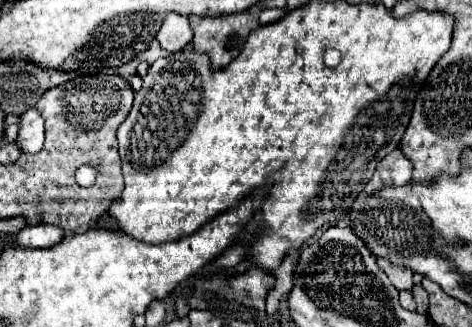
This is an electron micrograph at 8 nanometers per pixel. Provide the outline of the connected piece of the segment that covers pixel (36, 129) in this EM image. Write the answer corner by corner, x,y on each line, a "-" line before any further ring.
28,109
20,117
20,129
16,145
22,153
38,153
44,143
44,121
36,109

